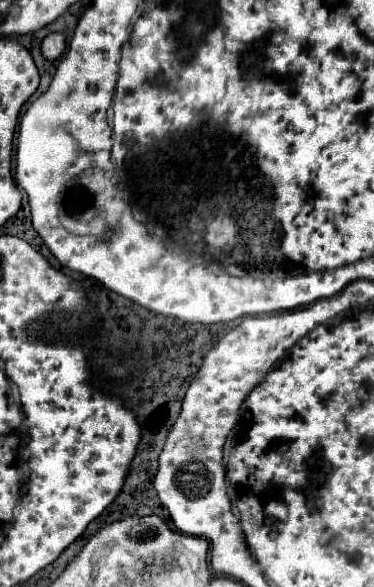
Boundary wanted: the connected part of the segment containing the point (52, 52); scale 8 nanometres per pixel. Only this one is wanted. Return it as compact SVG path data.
M60 32L48 34L42 42L42 54L48 60L56 60L58 56L62 56L64 48L66 48L66 42L64 42L64 34L60 34Z

